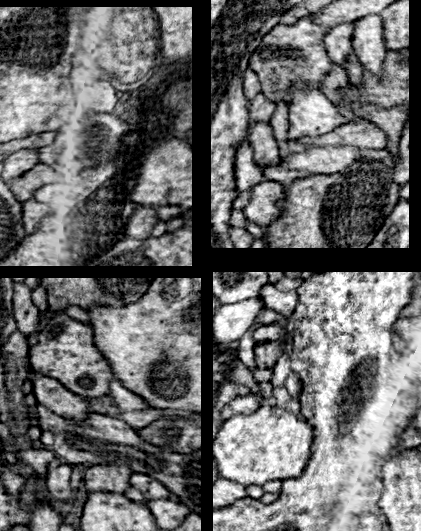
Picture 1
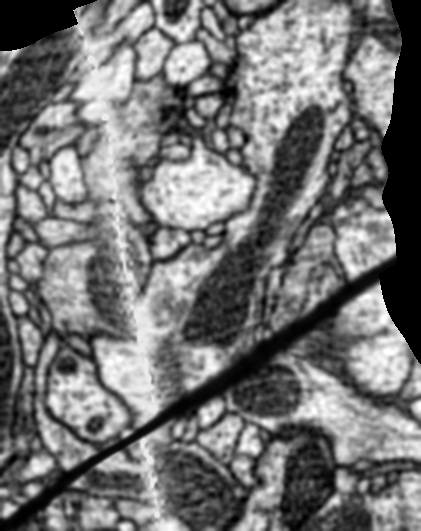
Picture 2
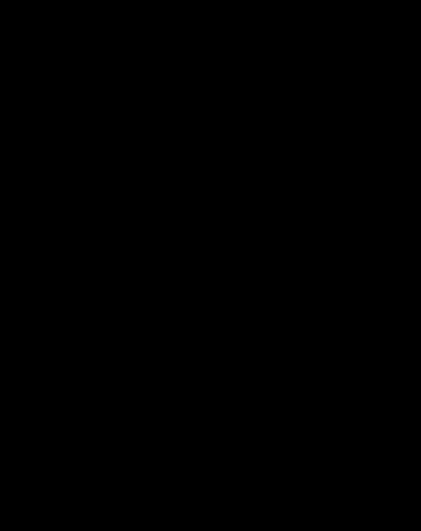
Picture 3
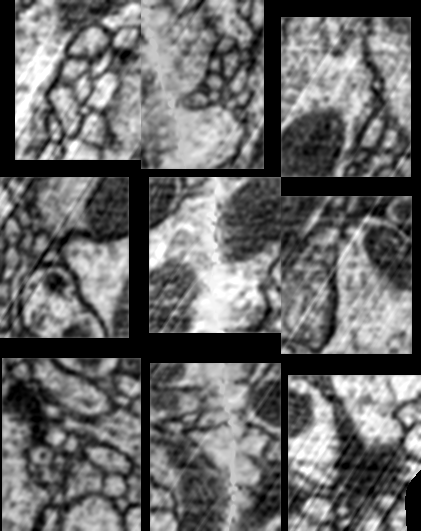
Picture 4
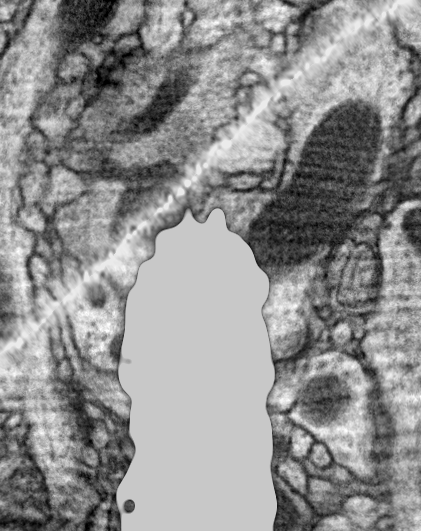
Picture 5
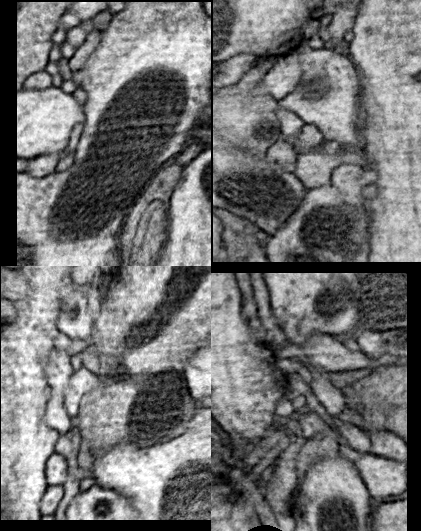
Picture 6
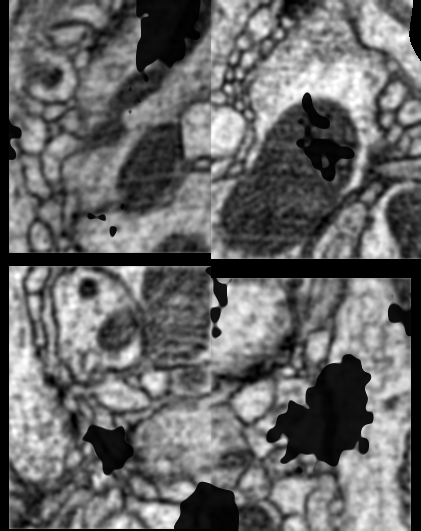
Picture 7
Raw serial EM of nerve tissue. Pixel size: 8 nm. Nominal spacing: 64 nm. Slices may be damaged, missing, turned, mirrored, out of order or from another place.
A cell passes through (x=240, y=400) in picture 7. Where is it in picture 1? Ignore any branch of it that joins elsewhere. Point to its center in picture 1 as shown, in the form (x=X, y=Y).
(x=19, y=162)

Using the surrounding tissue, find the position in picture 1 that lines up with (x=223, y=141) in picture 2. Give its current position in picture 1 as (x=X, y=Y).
(x=282, y=391)

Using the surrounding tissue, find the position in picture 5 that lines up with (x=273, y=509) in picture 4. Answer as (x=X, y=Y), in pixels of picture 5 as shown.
(x=321, y=516)

